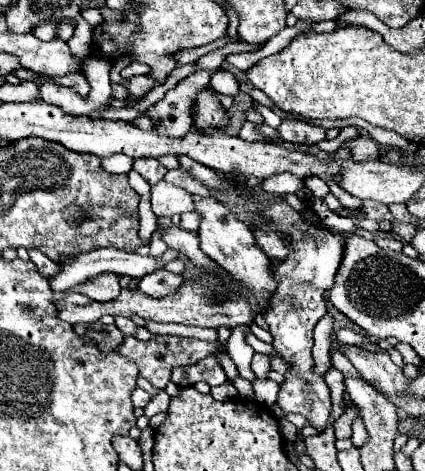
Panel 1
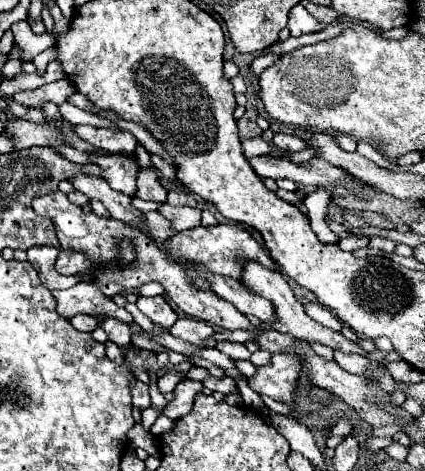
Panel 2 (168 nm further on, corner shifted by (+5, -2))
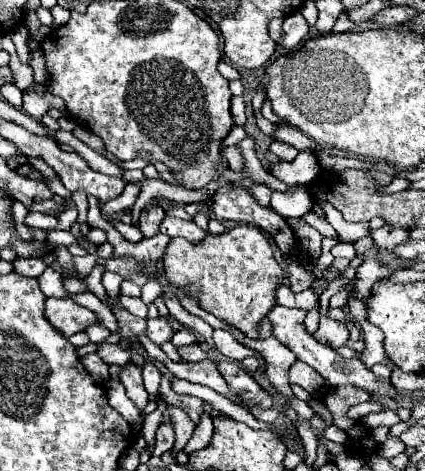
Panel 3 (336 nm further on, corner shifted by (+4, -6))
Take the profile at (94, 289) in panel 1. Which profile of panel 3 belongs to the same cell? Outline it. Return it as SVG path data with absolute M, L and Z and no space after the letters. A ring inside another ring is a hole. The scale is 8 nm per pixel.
M50 297L50 299L46 299L44 313L46 313L46 319L66 337L70 337L78 331L84 331L90 325L100 323L94 311L78 305L70 297L62 297L62 299Z

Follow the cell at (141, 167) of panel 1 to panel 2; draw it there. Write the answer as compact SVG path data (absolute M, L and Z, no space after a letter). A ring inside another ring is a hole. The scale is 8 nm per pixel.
M141 169L137 177L137 191L135 195L145 201L157 201L165 203L167 201L167 191L161 187L159 177L155 175L153 169Z

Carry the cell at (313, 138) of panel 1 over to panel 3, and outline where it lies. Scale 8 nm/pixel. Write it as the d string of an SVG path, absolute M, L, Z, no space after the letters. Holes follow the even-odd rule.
M272 141L270 145L270 151L274 155L278 155L282 161L292 161L296 155L298 155L298 149L288 145L288 143L282 143L282 141Z

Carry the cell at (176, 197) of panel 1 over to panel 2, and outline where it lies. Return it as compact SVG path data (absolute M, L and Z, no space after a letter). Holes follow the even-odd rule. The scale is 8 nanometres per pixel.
M163 203L159 207L159 213L171 221L175 231L185 231L185 229L193 229L201 225L201 209L193 209L193 207L173 207L169 203Z

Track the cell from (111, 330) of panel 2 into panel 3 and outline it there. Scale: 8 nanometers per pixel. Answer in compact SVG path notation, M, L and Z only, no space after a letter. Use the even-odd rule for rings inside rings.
M92 325L92 327L86 329L86 333L88 333L90 341L94 341L94 343L102 343L102 341L106 341L112 335L104 325Z

